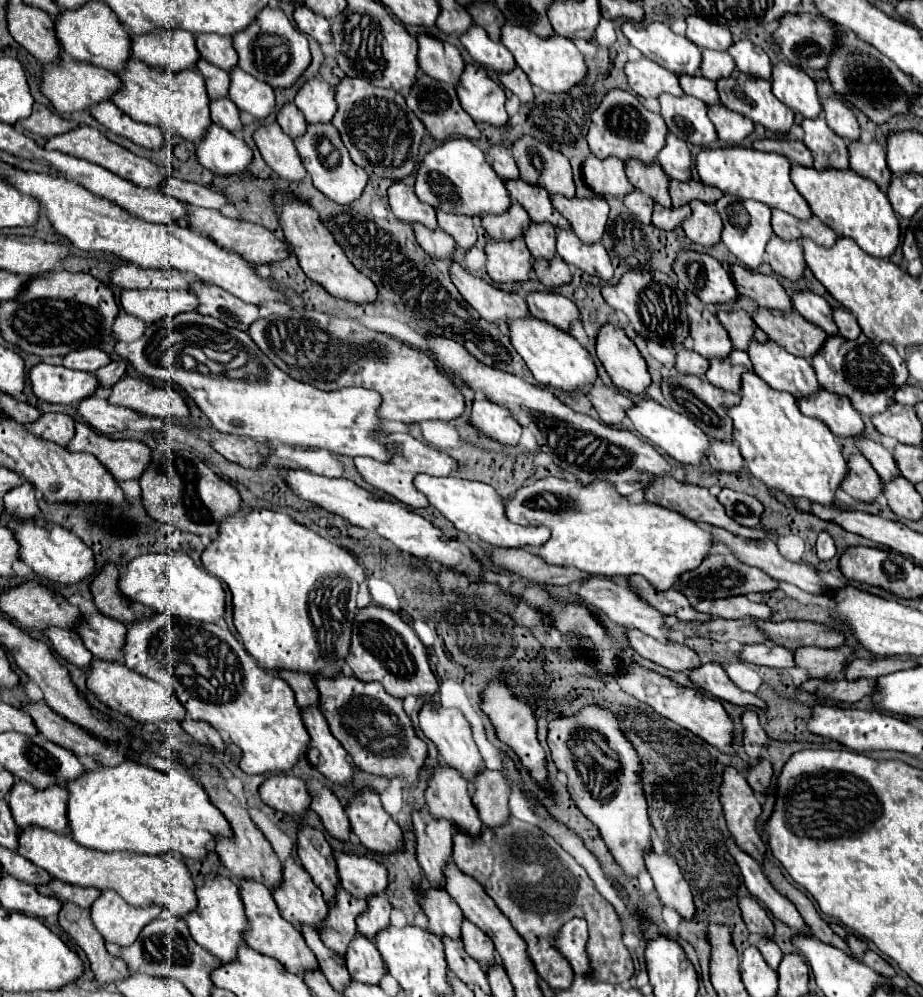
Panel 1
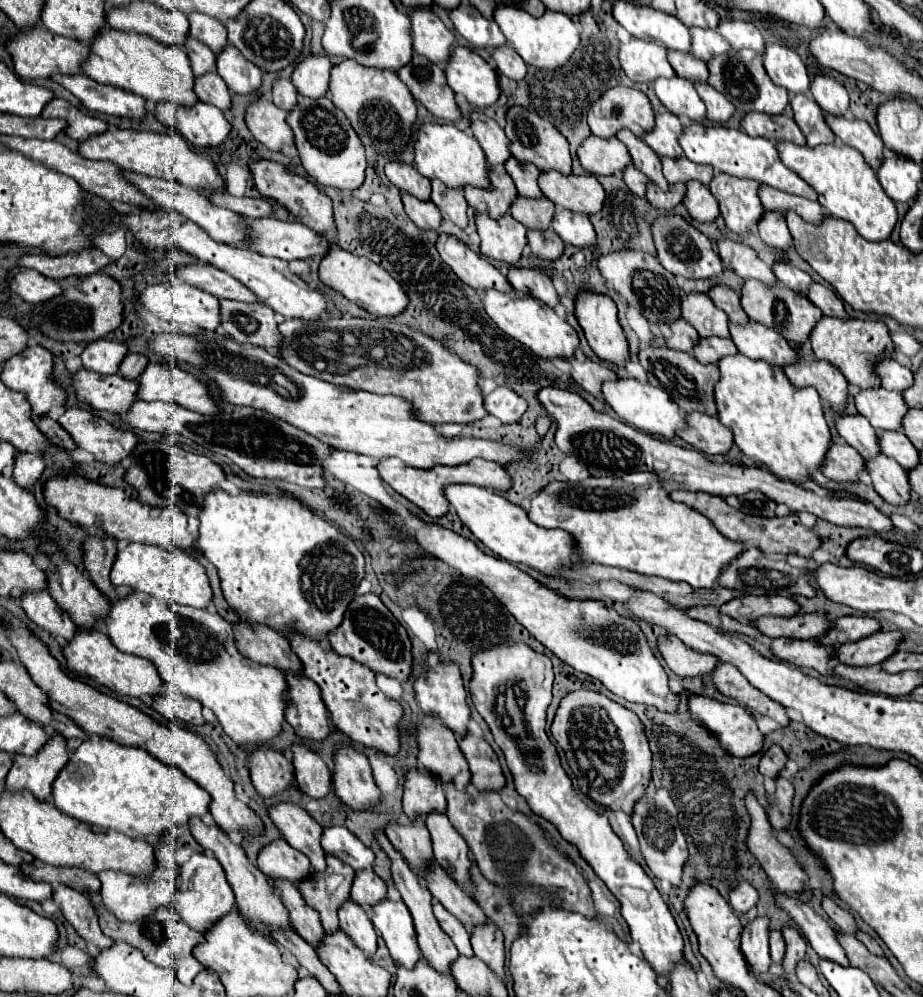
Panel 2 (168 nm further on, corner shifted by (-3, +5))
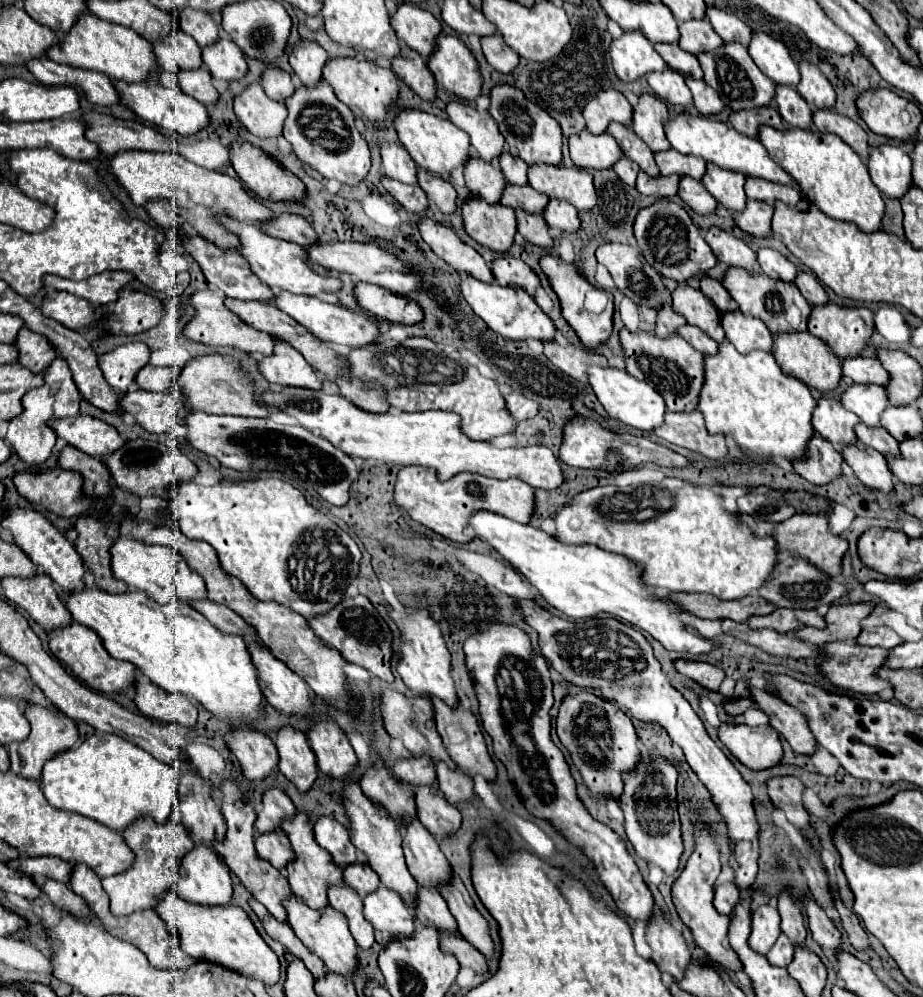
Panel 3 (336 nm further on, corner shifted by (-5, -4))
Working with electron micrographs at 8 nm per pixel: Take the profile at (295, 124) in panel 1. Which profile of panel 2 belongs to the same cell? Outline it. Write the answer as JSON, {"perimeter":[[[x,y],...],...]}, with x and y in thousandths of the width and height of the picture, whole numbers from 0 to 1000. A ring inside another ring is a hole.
{"perimeter":[[[300,79],[296,83],[296,103],[309,111],[315,111],[322,103],[322,89],[315,79]]]}

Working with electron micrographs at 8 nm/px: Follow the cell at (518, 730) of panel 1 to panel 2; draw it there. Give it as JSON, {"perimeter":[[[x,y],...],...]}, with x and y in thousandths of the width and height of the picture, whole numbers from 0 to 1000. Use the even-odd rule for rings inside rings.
{"perimeter":[[[547,645],[512,655],[510,667],[512,679],[508,693],[512,707],[528,723],[536,745],[547,755],[560,795],[569,799],[580,817],[599,825],[608,840],[627,852],[629,860],[642,870],[645,878],[671,902],[673,918],[684,932],[686,944],[694,948],[697,960],[703,964],[710,976],[725,980],[731,966],[744,964],[740,960],[740,940],[723,906],[697,870],[681,860],[673,842],[664,836],[658,819],[645,815],[634,807],[629,797],[623,795],[616,777],[608,769],[606,755],[590,735],[590,713],[597,705],[599,687],[595,659],[577,653],[569,645]]]}

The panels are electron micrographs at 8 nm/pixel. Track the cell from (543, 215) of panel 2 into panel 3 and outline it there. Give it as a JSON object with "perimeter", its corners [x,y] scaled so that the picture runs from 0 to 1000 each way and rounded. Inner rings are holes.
{"perimeter":[[[549,185],[547,193],[545,193],[545,201],[543,201],[545,207],[551,207],[556,211],[567,211],[573,215],[584,215],[584,217],[590,213],[593,203],[595,203],[593,197],[580,193],[575,187],[562,189],[562,187],[554,187],[554,185]]]}

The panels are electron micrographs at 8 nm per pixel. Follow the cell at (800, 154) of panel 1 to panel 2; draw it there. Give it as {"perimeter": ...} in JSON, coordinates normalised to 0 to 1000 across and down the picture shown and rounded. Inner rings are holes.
{"perimeter":[[[809,113],[803,119],[803,129],[814,137],[829,137],[829,139],[846,139],[857,141],[863,145],[872,143],[872,135],[866,131],[863,123],[853,115],[824,115],[824,113]]]}

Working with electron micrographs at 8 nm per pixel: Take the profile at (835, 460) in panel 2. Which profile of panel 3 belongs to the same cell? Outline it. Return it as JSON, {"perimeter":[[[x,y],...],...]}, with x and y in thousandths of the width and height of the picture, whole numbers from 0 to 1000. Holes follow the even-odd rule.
{"perimeter":[[[887,435],[879,441],[879,461],[870,461],[866,465],[859,465],[863,475],[879,485],[898,485],[905,479],[911,477],[911,465],[913,455],[907,453],[900,443],[892,441]]]}

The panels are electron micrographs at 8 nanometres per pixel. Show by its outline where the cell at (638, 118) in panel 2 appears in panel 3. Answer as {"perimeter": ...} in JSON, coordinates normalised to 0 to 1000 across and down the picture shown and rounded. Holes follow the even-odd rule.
{"perimeter":[[[655,90],[636,104],[632,110],[636,128],[640,134],[658,132],[662,122],[671,122],[675,126],[684,126],[686,122],[686,108],[681,100],[668,90]]]}

